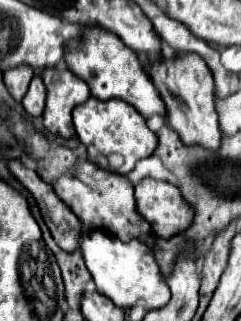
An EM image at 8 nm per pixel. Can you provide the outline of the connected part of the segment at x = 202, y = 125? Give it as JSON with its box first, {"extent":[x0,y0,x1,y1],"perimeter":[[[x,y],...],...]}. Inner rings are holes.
{"extent":[143,53,221,153],"perimeter":[[[187,53],[177,55],[177,59],[173,61],[169,59],[157,61],[153,63],[153,69],[149,69],[147,61],[143,65],[151,75],[151,81],[155,83],[157,91],[161,93],[167,105],[167,119],[179,133],[181,141],[185,145],[199,145],[207,151],[217,153],[221,145],[221,129],[219,129],[219,115],[215,109],[215,83],[205,61],[195,53]]]}

